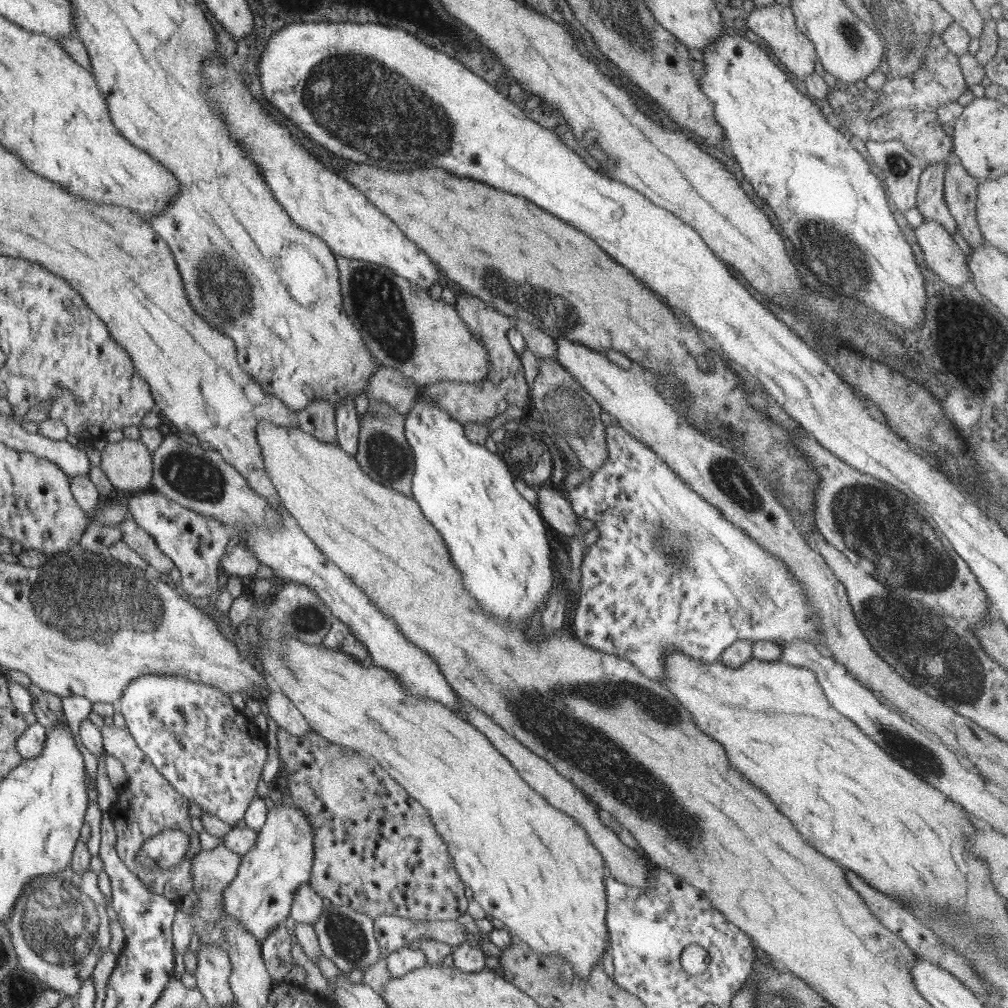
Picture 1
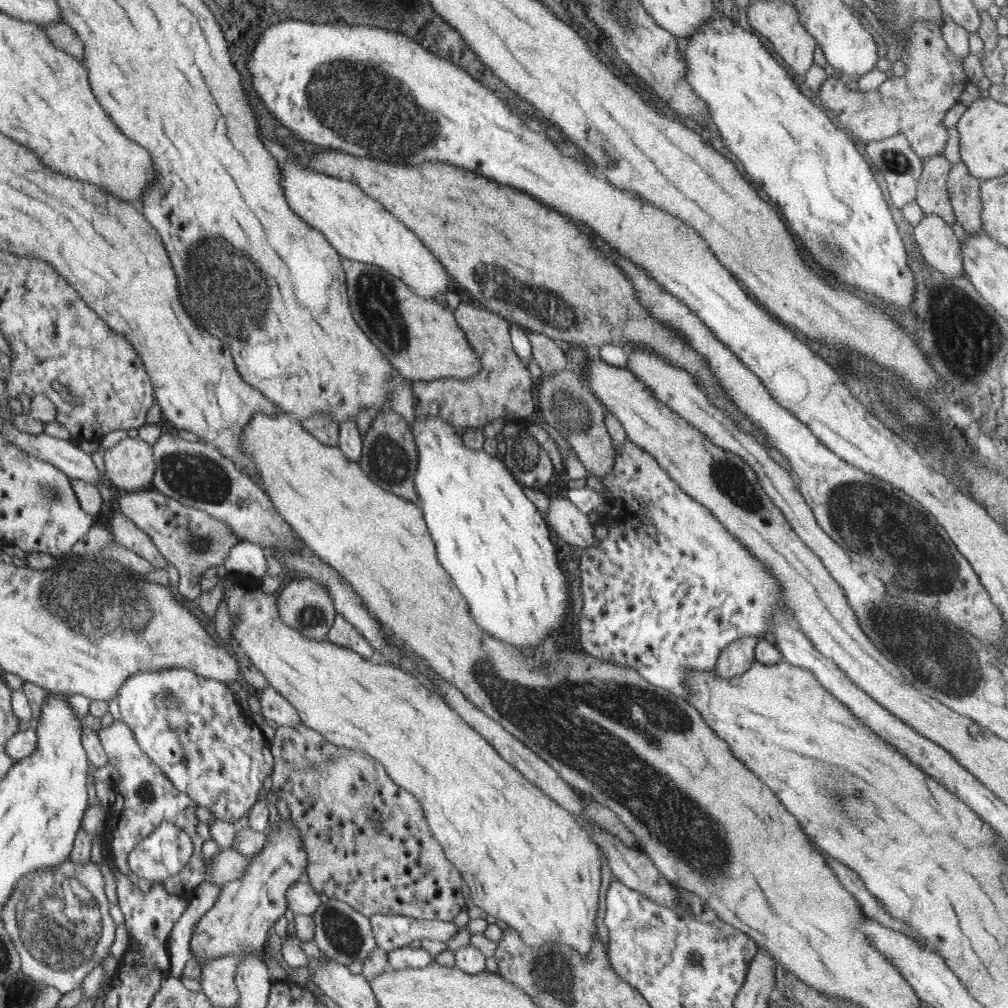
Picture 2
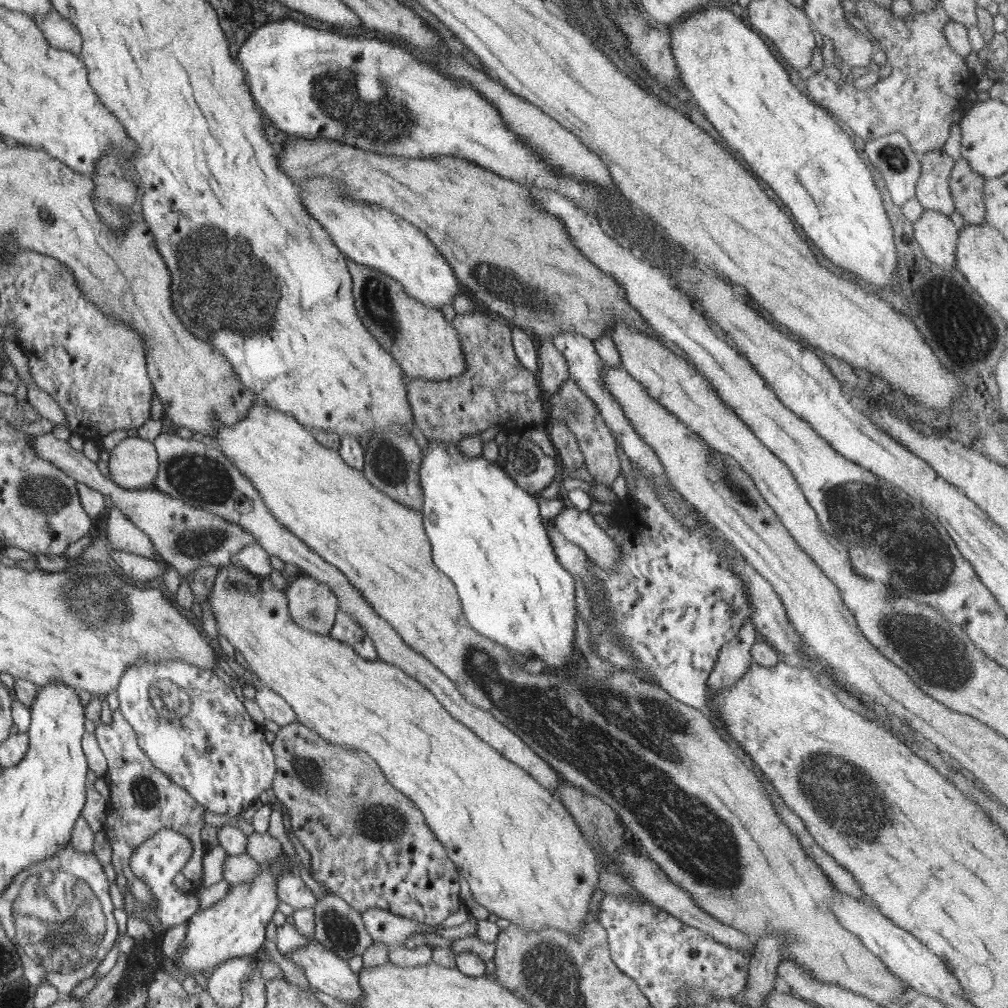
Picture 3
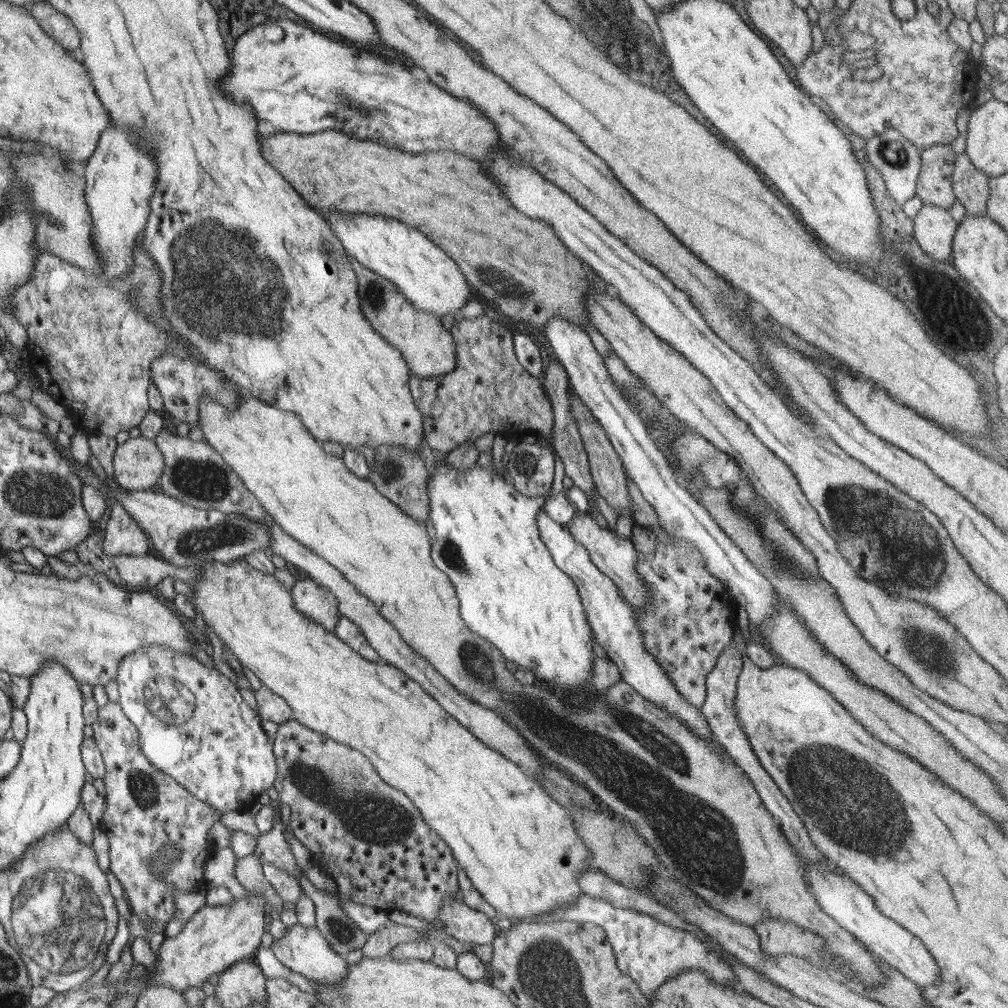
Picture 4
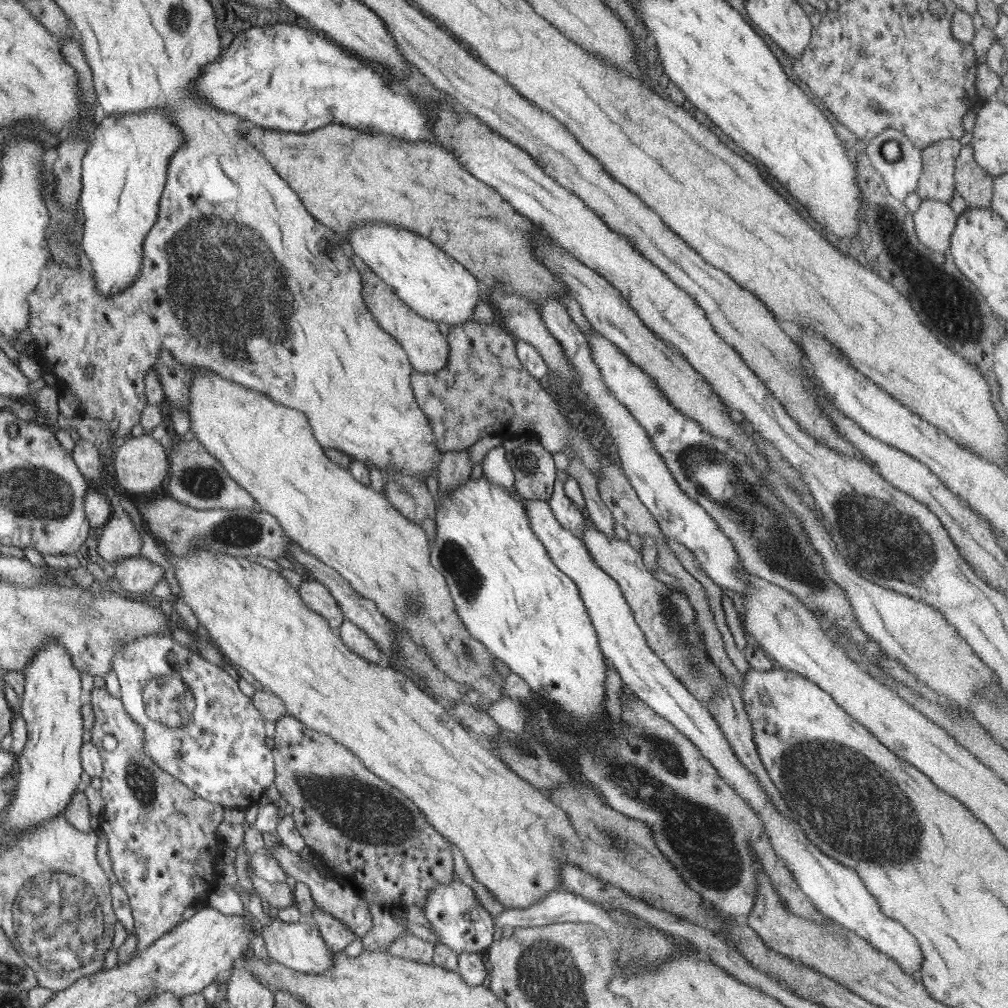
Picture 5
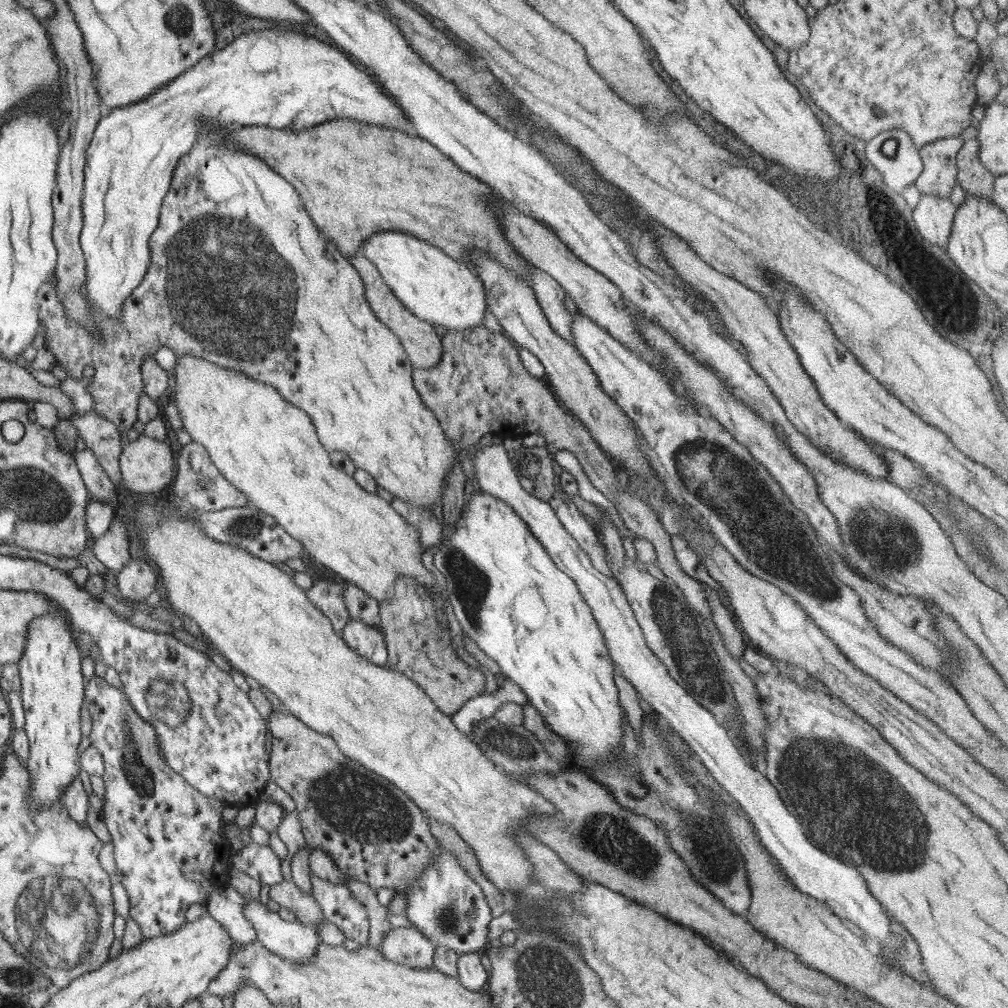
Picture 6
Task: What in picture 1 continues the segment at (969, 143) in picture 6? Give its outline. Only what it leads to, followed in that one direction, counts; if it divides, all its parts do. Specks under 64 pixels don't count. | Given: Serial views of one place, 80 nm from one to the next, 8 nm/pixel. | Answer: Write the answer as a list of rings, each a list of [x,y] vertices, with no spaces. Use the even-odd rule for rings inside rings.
[[[948,162],[944,184],[945,201],[957,222],[957,228],[971,248],[984,245],[985,242],[976,220],[976,198],[980,182],[960,162]]]

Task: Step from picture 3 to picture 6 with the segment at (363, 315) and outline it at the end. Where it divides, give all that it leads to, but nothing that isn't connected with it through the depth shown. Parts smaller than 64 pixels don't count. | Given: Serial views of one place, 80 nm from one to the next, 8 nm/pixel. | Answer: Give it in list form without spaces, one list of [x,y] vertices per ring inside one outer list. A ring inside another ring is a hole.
[[[356,256],[352,258],[352,266],[359,272],[363,285],[365,286],[365,297],[376,318],[382,322],[386,328],[392,329],[399,338],[403,349],[406,351],[410,362],[415,369],[431,369],[435,367],[442,358],[442,339],[436,334],[435,326],[430,325],[425,320],[418,319],[403,303],[401,303],[378,272],[376,266],[369,258]]]

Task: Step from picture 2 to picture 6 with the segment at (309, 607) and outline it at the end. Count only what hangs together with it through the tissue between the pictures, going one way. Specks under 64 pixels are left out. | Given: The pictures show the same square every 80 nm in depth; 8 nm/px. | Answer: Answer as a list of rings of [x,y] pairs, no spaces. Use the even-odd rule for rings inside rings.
[[[316,577],[315,583],[306,591],[306,596],[331,620],[333,629],[341,634],[352,619],[344,604],[344,586],[338,584],[338,581]]]

